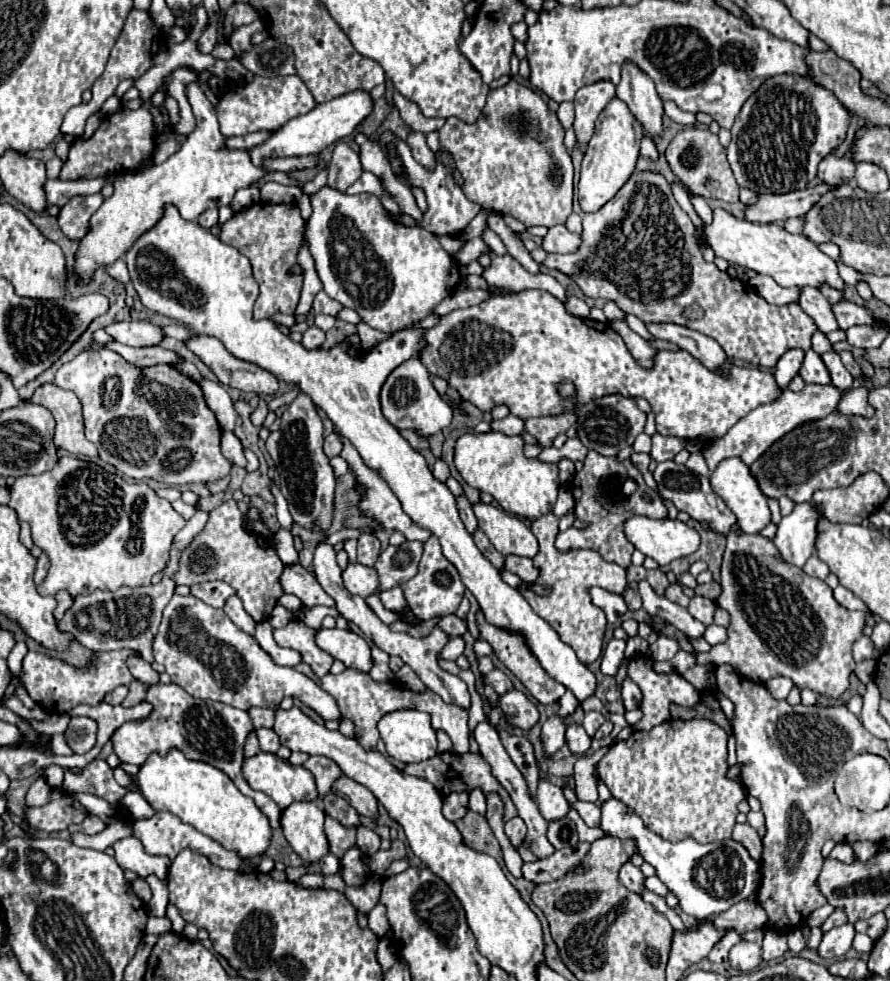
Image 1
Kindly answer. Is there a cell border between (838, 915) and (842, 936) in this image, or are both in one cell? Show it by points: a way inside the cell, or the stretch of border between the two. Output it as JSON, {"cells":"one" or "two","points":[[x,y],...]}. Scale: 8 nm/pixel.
{"cells":"two","points":[[823,934],[828,933],[828,931],[830,931],[830,929],[834,929],[834,927],[839,927],[840,925],[844,925],[844,923],[848,922]]}

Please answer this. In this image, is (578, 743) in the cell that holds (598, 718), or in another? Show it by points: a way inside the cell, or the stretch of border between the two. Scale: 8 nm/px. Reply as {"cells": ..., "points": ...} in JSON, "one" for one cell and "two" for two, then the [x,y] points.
{"cells":"two","points":[[582,725],[583,728],[586,730],[586,733],[588,733],[588,735],[590,735],[590,737],[593,738]]}

